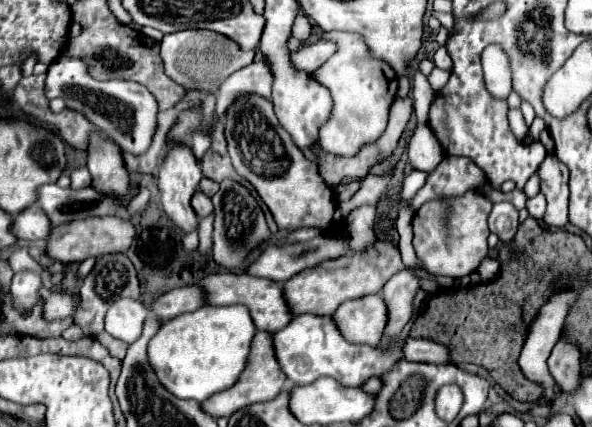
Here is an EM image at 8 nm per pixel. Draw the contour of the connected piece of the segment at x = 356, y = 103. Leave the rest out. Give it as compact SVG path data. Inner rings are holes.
M341 31L338 53L330 57L318 71L312 75L330 89L334 99L334 111L330 121L320 129L320 147L328 153L342 155L342 157L354 157L364 145L378 141L378 137L384 133L388 123L388 109L396 97L398 81L394 69L372 57L368 53L368 47L364 39L358 33ZM350 59L354 59L350 63Z

